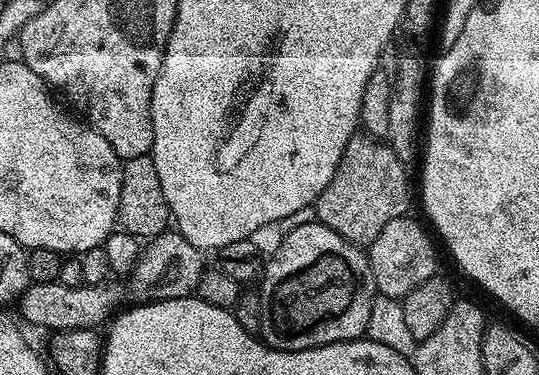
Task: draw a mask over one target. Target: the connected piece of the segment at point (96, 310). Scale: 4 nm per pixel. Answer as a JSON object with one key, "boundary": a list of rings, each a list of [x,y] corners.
{"boundary":[[[60,280],[51,283],[33,283],[20,297],[19,306],[21,306],[22,317],[20,320],[30,321],[31,324],[38,325],[41,329],[49,329],[48,331],[97,329],[104,326],[114,316],[118,308],[117,300],[120,297],[121,293],[113,286],[113,283],[62,285]]]}

